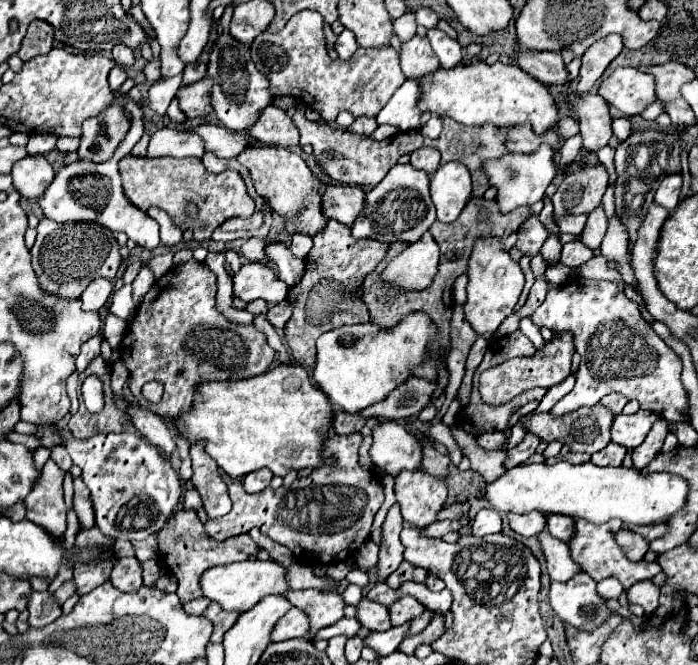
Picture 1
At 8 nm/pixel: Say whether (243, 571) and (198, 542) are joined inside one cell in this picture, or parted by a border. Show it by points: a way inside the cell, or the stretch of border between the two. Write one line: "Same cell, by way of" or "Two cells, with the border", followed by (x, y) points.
Two cells, with the border (202, 595), (202, 588), (200, 587), (199, 580), (201, 579), (203, 572), (206, 572), (209, 568), (218, 565), (227, 565), (255, 558)

